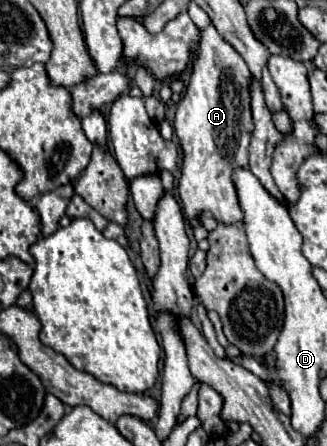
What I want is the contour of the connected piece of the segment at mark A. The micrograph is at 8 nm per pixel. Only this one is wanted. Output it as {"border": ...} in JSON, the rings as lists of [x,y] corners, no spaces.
{"border":[[[214,25],[202,29],[190,83],[174,119],[174,131],[182,147],[178,193],[190,227],[196,227],[196,217],[202,211],[212,213],[218,223],[238,223],[244,217],[236,199],[232,171],[236,167],[248,167],[248,139],[252,135],[248,83],[252,83],[252,75],[242,55],[220,39]]]}

